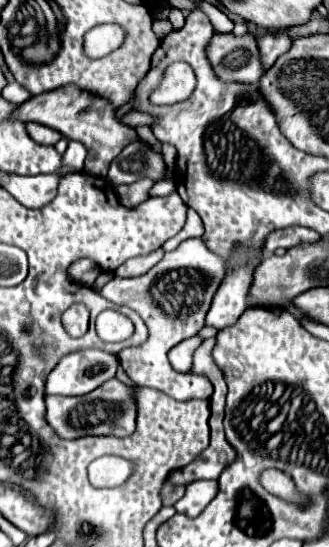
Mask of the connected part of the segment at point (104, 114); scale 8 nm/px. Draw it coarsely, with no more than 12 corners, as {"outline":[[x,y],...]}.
{"outline":[[76,86],[28,98],[20,122],[84,142],[86,174],[106,176],[138,140],[108,100]]}

